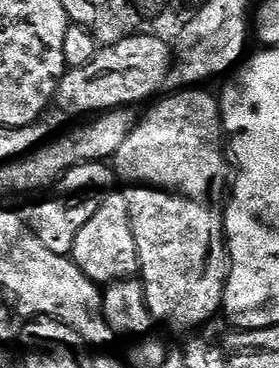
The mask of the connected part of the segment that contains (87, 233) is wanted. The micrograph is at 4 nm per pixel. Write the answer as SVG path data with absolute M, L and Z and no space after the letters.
M113 191L94 211L94 219L78 231L78 239L74 239L74 247L70 254L72 262L92 281L101 287L107 287L113 281L132 279L140 272L140 252L138 243L134 243L134 231L130 223L130 207L126 203L123 192Z

